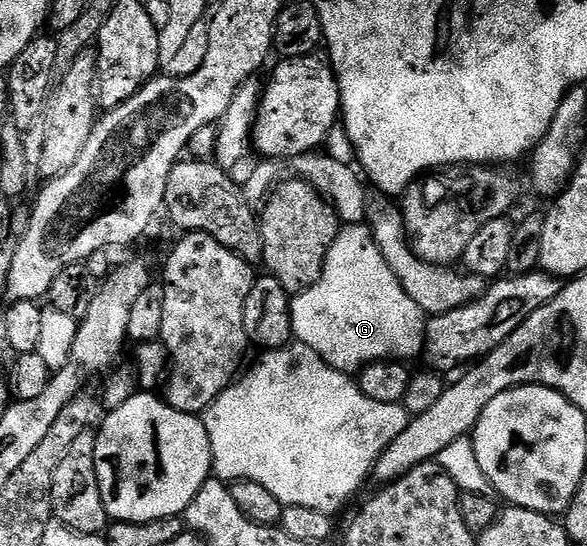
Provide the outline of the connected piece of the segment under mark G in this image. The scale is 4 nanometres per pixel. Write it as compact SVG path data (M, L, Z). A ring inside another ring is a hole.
M345 224L327 251L323 271L314 285L291 300L292 331L295 340L325 364L345 373L356 373L367 364L404 361L415 350L423 350L426 316L402 289L401 282L382 257L367 224Z

